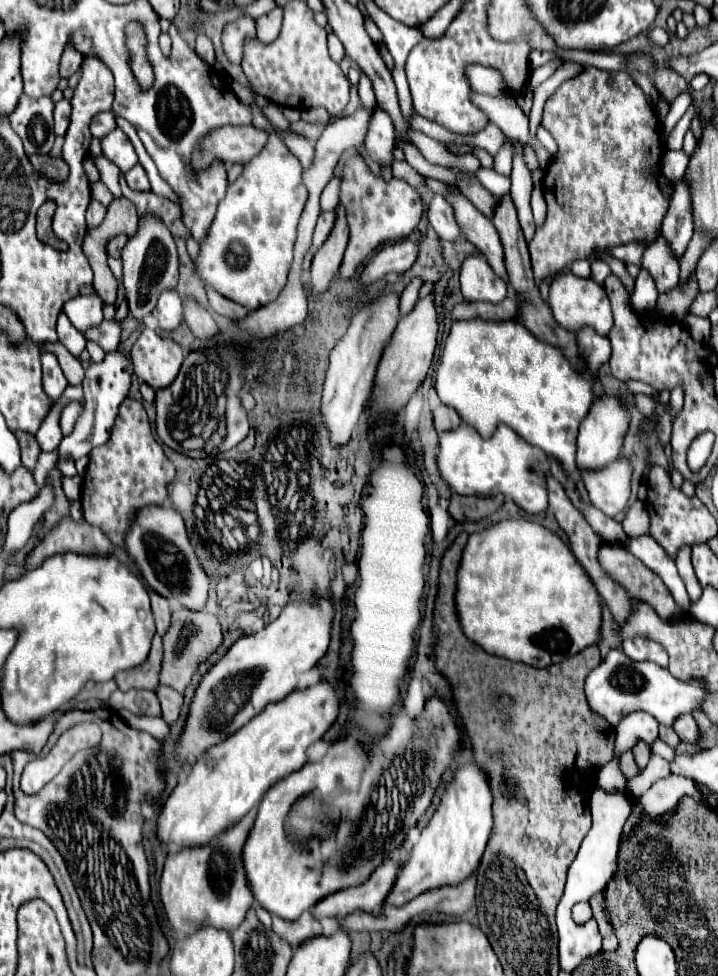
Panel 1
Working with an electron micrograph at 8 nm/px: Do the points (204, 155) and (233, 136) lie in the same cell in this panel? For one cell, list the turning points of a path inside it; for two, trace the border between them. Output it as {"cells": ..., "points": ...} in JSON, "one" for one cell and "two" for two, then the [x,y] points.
{"cells":"one","points":[[218,149]]}

